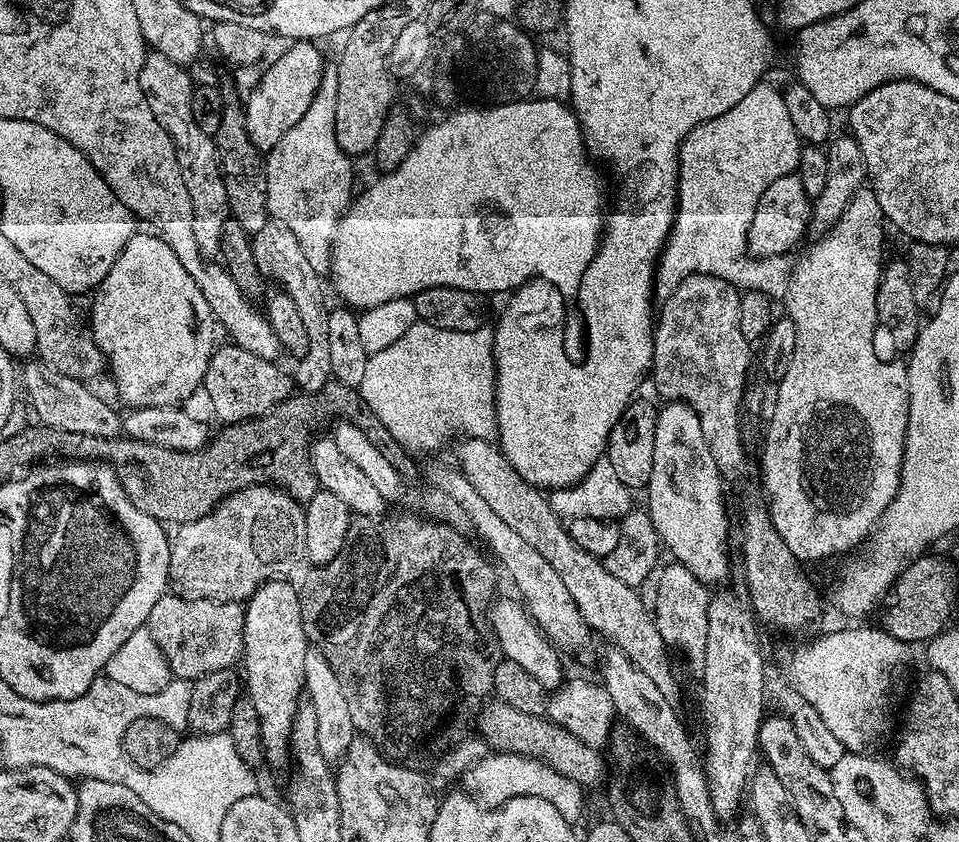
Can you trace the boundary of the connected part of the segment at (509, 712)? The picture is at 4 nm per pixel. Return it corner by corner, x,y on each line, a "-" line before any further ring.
492,700
482,707
478,728
479,724
479,737
495,751
527,756
530,760
540,760
543,764
558,770
558,774
578,782
588,790
591,790
600,779
600,783
605,779
605,757
597,749
584,745
566,729
560,728
544,716
522,714
512,706
507,706
506,703

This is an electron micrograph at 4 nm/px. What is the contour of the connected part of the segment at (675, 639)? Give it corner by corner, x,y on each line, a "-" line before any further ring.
675,562
669,565
669,568
661,567
655,577
657,580
654,615
658,634
662,634
669,649
676,651
677,648
688,659
690,667
700,670
703,669
706,658
706,622
708,621
710,588
698,578
694,578
694,574
686,570
686,566

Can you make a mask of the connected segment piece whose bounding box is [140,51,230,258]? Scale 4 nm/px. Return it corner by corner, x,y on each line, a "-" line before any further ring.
149,51
142,62
140,71
140,85
142,94
146,94
146,102
150,110
154,110
154,118
170,134
174,142
174,150
178,158
178,170
182,170
182,182
186,182
186,191
190,194
190,206
194,206
194,238
198,238
198,250
209,258
219,257
220,239
222,238
222,226
230,219
228,203
226,202
226,186
222,186
222,174
220,164
216,160
216,142
213,137
202,134
198,130
198,122
194,122
194,114
190,111
190,98
194,87
194,80
188,77
189,69
178,62
170,62
170,58
165,58
163,54

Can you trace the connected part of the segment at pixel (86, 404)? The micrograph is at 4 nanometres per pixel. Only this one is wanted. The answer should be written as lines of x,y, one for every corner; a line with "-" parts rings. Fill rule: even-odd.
35,362
22,368
22,388
28,391
28,400
36,416
45,428
70,430
74,434
119,437
122,432
122,416
115,412
100,396
91,392
83,380
75,380
43,362

